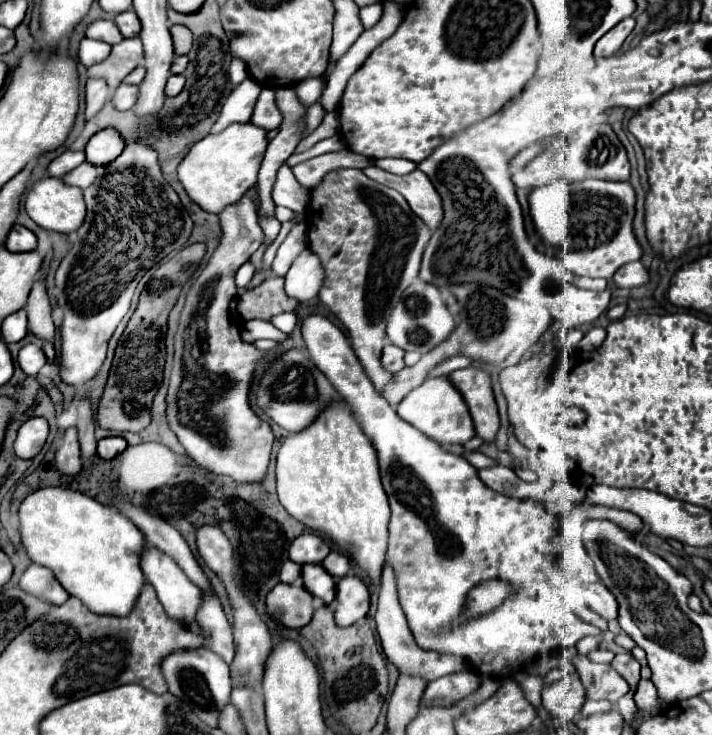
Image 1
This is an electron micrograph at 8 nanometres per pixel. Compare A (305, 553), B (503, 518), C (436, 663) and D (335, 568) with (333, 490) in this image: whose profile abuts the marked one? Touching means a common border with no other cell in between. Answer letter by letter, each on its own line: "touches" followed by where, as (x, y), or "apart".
A: touches (322, 537)
B: touches (376, 455)
C: touches (381, 574)
D: touches (345, 554)

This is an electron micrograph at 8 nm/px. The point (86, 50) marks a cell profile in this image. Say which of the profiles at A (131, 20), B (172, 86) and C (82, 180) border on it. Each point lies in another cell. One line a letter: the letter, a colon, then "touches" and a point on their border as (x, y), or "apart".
A: apart
B: apart
C: apart

